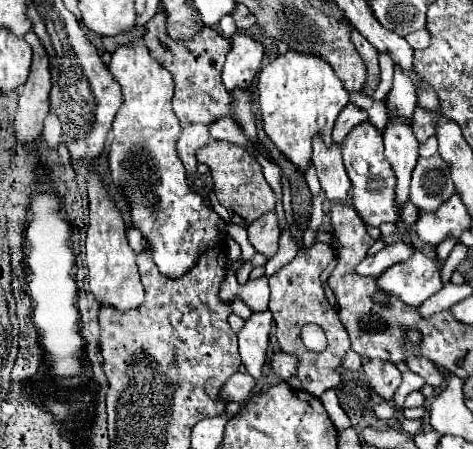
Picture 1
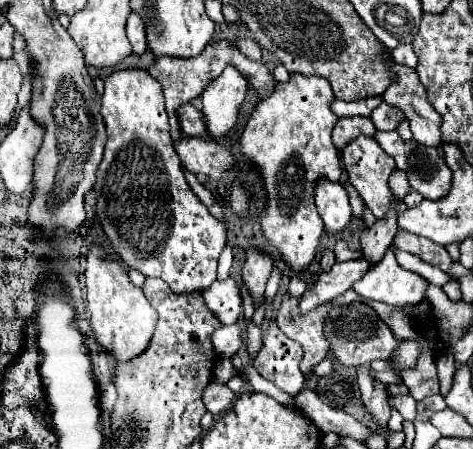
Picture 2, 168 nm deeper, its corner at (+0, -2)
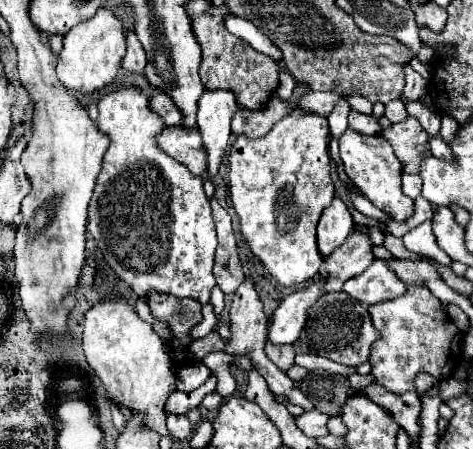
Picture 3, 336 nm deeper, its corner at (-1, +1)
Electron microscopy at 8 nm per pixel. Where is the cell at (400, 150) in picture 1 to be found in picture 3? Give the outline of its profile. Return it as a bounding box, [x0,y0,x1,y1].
[324,231,374,291]

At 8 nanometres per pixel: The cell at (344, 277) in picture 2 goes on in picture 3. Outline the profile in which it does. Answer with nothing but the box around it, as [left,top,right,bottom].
[268,279,324,345]

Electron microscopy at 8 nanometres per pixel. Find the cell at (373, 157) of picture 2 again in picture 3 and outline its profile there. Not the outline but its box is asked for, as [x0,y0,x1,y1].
[340,129,414,223]

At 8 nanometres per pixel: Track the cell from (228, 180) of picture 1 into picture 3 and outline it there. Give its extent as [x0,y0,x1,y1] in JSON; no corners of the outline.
[156,127,206,175]

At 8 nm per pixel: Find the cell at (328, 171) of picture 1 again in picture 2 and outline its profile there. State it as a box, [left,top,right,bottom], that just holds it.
[315,178,351,232]

